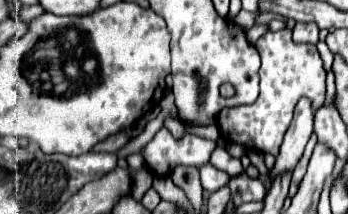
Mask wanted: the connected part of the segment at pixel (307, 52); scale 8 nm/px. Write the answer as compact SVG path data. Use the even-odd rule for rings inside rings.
M290 29L282 31L268 31L264 33L256 45L260 53L261 66L260 92L258 99L252 105L244 107L232 107L224 109L218 115L218 125L222 131L222 137L230 143L238 143L248 149L258 149L262 153L278 153L280 141L284 133L288 131L288 125L292 123L296 103L300 97L308 97L316 109L324 105L326 99L326 72L323 68L323 61L312 43L292 43L290 41ZM304 71L304 73L300 73Z

